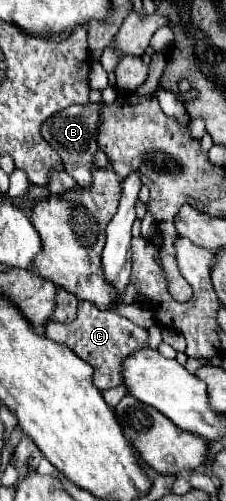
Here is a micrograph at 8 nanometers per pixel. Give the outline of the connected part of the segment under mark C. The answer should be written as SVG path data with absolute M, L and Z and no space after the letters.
M81 302L79 314L73 322L55 322L49 320L45 324L45 336L63 342L69 346L79 358L93 366L93 384L99 390L107 390L121 384L121 360L133 352L133 348L143 348L147 340L147 330L135 326L129 320L123 320L113 308L97 308L93 302Z

